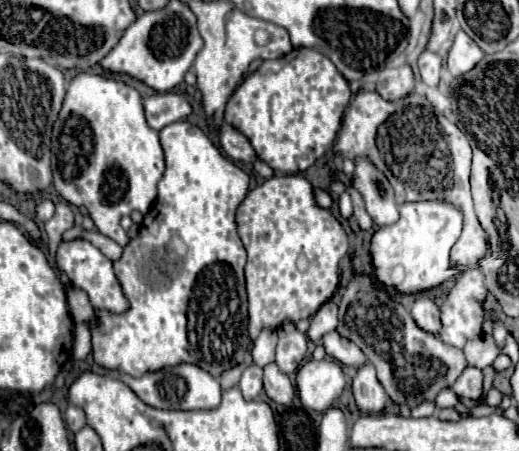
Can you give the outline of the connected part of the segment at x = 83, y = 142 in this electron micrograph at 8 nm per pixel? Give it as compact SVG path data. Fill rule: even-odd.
M76 75L68 85L60 117L52 131L52 173L54 187L64 197L64 201L76 207L86 207L96 229L124 247L126 231L120 227L120 217L130 215L134 209L148 213L156 199L156 183L164 173L164 153L160 147L158 131L148 127L138 91L104 75Z

